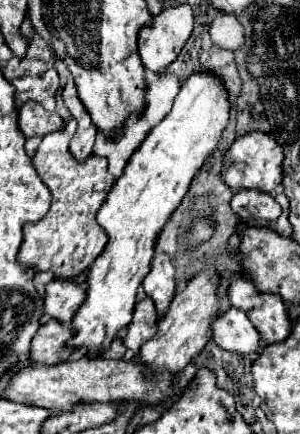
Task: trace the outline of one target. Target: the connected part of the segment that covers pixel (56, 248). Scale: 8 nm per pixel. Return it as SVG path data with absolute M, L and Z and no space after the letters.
M69 120L65 130L47 134L33 156L33 166L51 190L51 208L39 222L23 226L23 244L19 250L19 264L35 266L37 272L53 272L59 278L75 278L87 270L107 244L107 234L97 224L97 212L105 202L115 178L107 170L107 158L89 156L79 164L69 154L69 140L75 134L75 120Z

